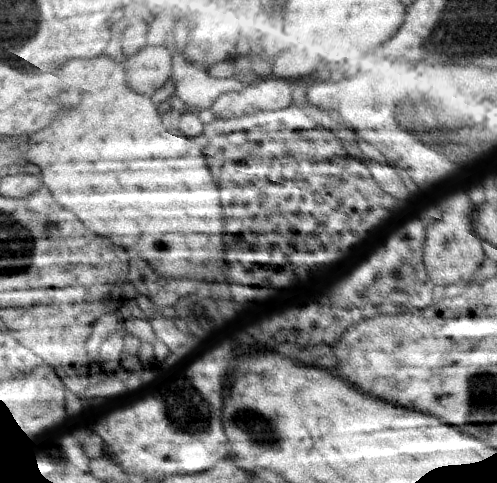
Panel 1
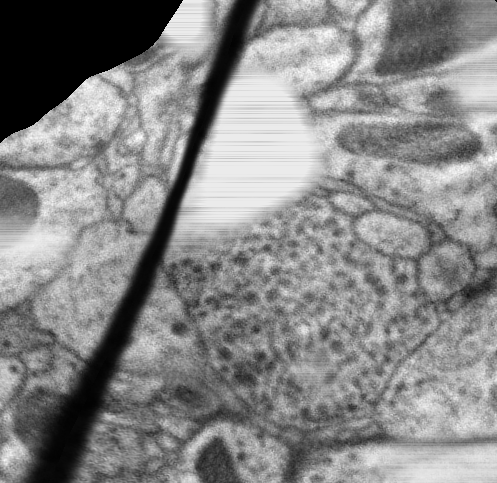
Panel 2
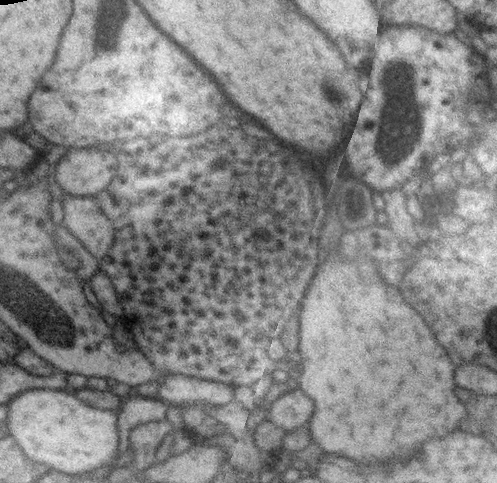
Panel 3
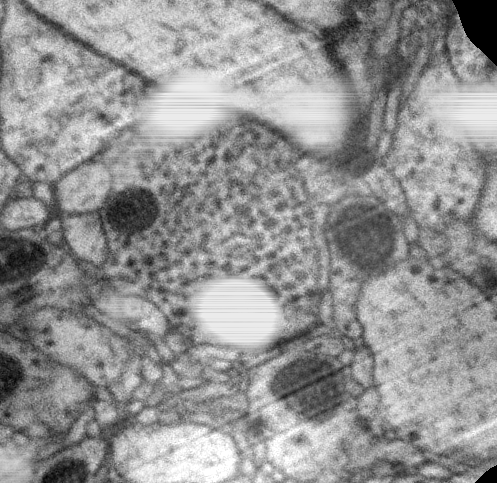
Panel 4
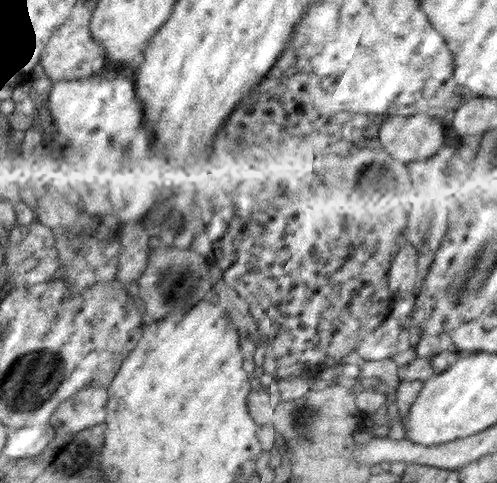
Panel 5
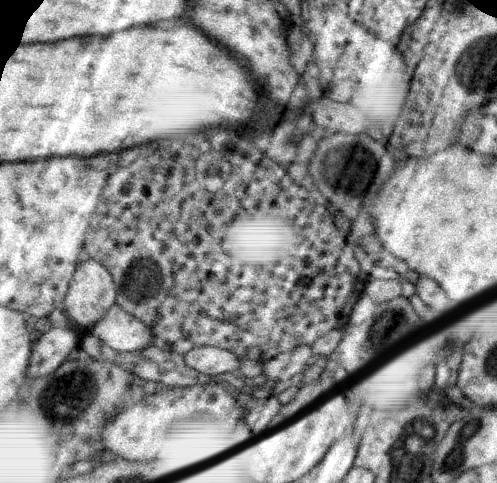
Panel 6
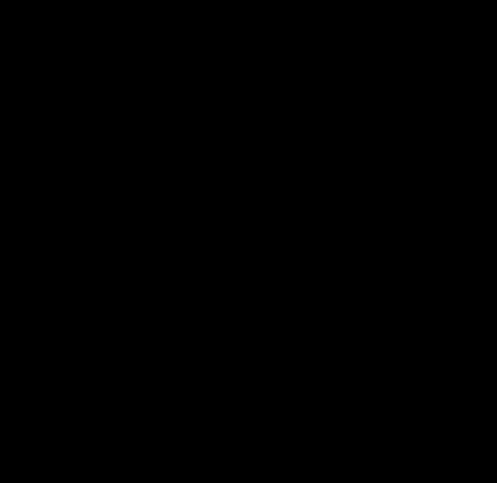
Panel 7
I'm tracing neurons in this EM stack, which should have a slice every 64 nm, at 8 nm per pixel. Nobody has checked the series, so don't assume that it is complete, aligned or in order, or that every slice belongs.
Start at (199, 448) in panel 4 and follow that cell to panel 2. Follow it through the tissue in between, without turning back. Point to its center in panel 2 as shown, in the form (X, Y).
(293, 63)

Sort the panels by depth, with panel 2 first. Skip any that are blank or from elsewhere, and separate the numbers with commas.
2, 1, 3, 5, 6, 4

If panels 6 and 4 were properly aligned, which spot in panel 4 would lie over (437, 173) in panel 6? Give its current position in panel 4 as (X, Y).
(436, 280)

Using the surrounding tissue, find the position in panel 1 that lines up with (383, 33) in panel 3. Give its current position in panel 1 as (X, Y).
(220, 452)

